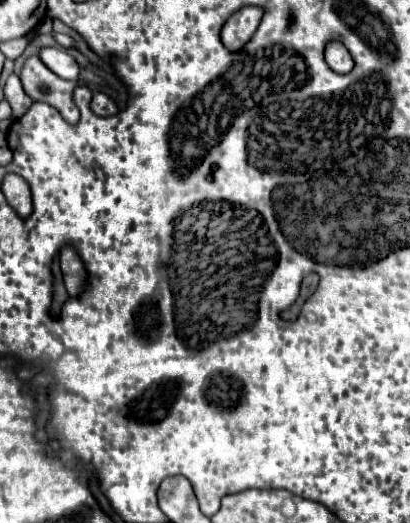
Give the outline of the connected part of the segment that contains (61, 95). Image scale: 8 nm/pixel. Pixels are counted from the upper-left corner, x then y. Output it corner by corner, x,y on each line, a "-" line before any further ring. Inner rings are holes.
37,55
25,61
25,67
19,77
25,93
31,95
33,101
45,101
57,107
67,123
75,123
79,119
79,111
73,105
73,97
71,97
77,81
61,79
59,75
49,71

